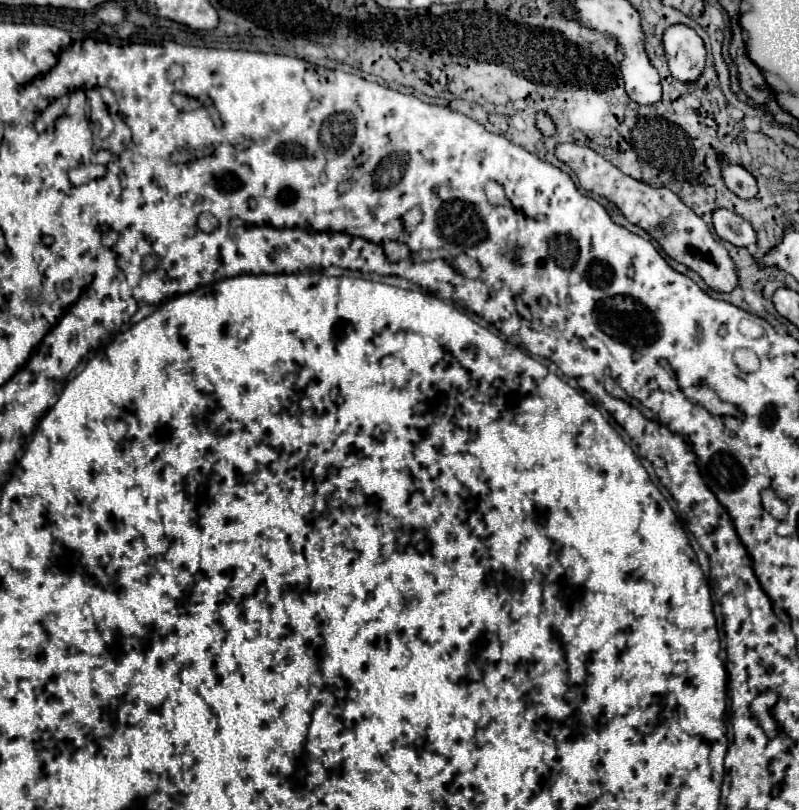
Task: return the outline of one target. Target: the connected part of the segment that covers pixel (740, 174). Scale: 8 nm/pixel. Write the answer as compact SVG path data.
M718 154L718 162L720 162L720 168L722 168L724 184L726 184L736 196L740 196L740 198L754 198L754 196L756 196L756 192L758 192L756 178L754 178L746 168L728 162L722 154Z

